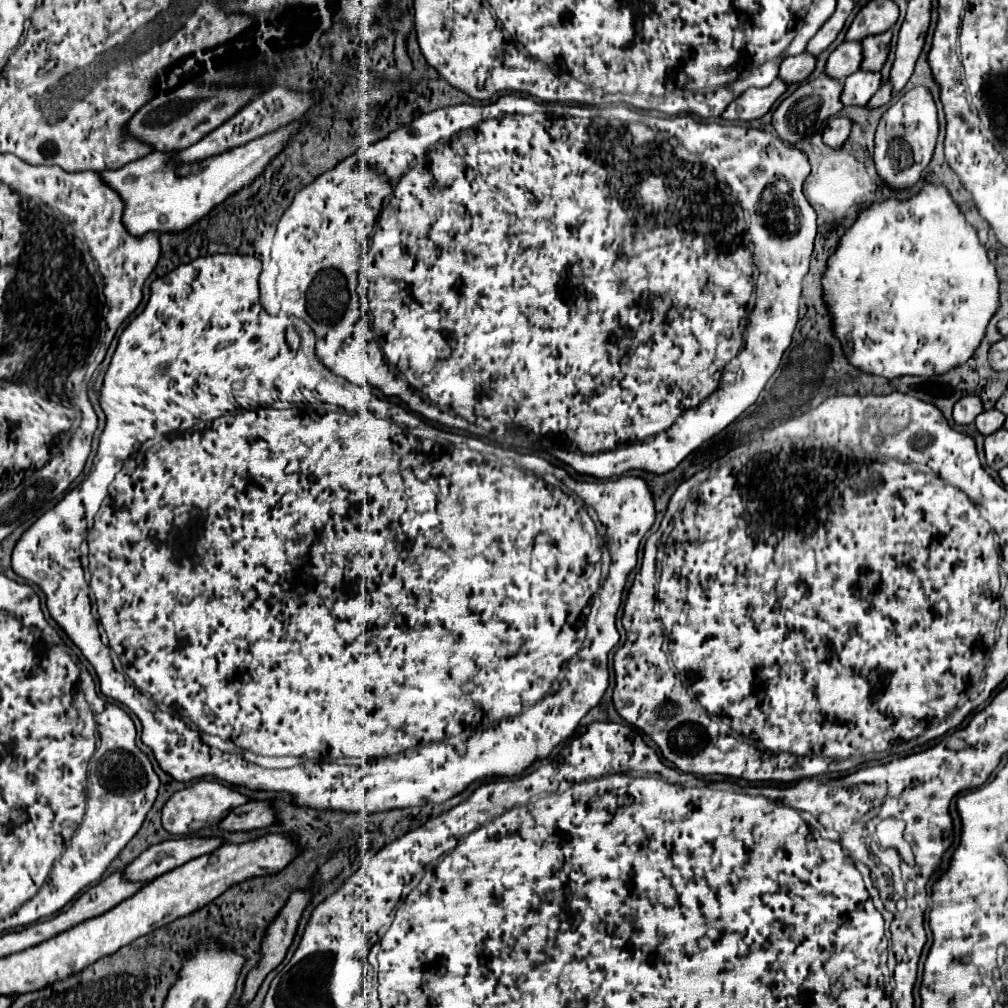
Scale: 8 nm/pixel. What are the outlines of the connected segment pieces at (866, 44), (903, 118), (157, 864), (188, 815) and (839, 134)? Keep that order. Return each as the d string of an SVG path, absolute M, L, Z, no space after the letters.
M880 33L880 35L870 35L868 39L862 41L862 71L880 71L890 49L890 39L892 33Z
M914 87L884 113L876 129L874 165L884 183L894 191L906 191L914 187L932 159L936 137L938 137L938 117L934 99L926 87Z
M180 837L148 847L140 857L136 857L124 871L128 881L154 881L156 877L200 857L212 853L222 845L216 837Z
M198 781L178 793L174 793L164 809L162 809L162 825L168 833L172 835L192 835L204 827L212 827L218 821L222 821L228 811L232 811L234 807L246 803L248 799L244 795L240 795L236 789L220 783L220 781Z
M832 117L828 119L824 131L822 131L822 141L832 147L832 149L840 149L842 143L848 139L850 133L850 119L846 117Z

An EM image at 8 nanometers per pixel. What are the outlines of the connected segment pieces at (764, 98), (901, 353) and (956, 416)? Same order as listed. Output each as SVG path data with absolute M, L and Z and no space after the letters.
M782 79L772 81L764 89L748 89L740 97L736 97L726 109L724 115L720 115L726 121L752 121L760 119L768 109L774 105L774 101L786 91L786 83Z
M924 185L918 195L914 195L910 201L884 201L880 205L872 205L864 209L858 221L854 223L854 227L850 227L848 233L844 233L844 237L840 239L836 253L828 259L828 271L822 283L824 283L824 299L832 311L834 327L838 325L836 337L840 339L850 363L854 367L860 367L866 373L874 373L890 380L900 375L924 375L924 377L942 375L950 371L952 367L966 363L974 355L974 349L980 345L986 333L986 325L1000 305L998 303L998 277L996 277L994 265L986 257L986 247L978 241L974 227L966 223L964 215L960 213L958 205L952 201L948 191L936 185L928 185L928 187Z
M966 395L964 399L960 399L960 403L956 403L956 407L952 409L952 419L958 425L968 425L976 419L978 413L982 413L982 403L980 399L976 399L976 395Z

